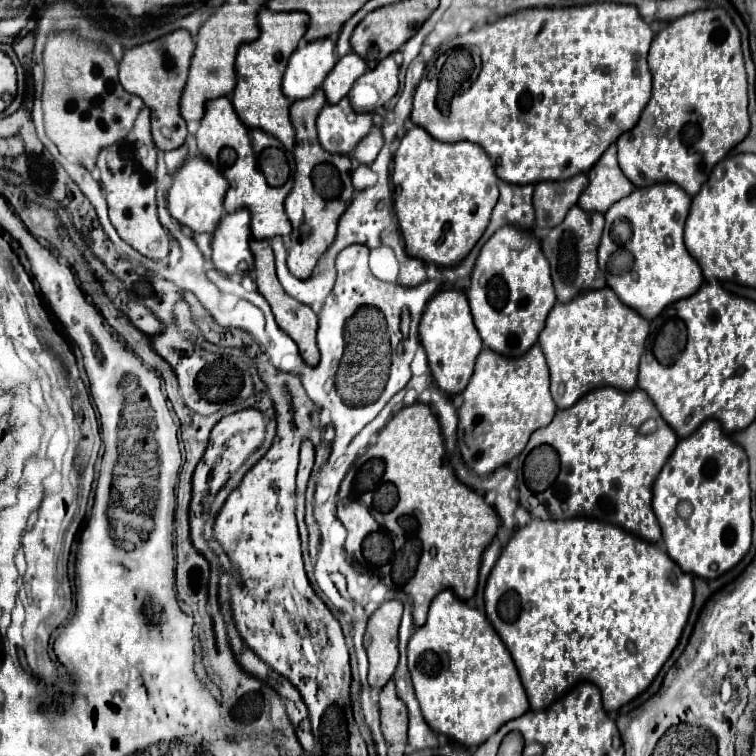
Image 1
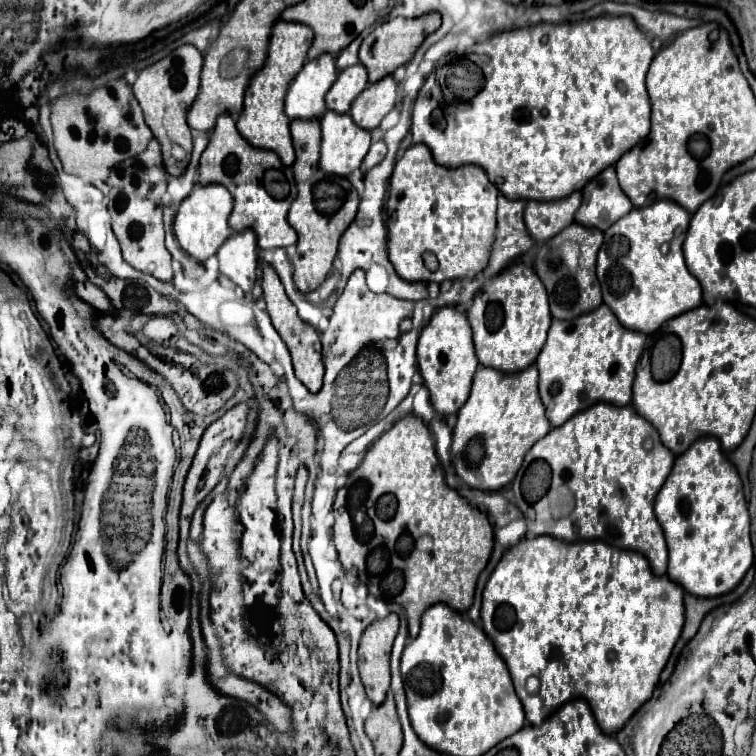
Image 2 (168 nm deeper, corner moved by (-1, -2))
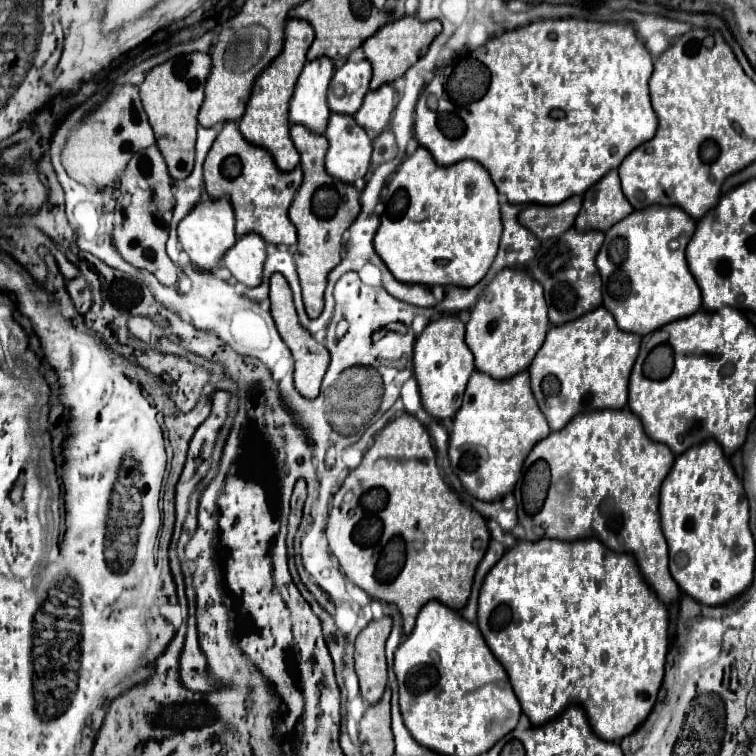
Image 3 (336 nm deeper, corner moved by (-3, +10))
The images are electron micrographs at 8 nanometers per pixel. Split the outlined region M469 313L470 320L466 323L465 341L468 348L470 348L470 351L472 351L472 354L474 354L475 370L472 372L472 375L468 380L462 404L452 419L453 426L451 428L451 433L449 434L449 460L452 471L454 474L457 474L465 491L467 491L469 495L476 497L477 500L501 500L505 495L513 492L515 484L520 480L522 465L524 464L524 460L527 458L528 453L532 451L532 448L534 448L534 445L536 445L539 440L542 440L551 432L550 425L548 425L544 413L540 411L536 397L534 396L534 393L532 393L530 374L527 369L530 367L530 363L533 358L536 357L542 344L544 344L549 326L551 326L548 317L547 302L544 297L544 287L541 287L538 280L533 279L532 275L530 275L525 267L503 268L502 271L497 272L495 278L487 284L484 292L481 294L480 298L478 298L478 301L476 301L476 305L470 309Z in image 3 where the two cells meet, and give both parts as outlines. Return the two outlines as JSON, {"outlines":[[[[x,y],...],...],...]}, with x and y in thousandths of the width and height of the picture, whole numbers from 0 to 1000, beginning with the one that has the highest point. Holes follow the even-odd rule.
{"outlines":[[[[694,353],[665,354],[657,360],[620,414],[615,451],[627,468],[628,489],[657,503],[700,487],[729,431],[720,380]]],[[[698,488],[657,503],[627,489],[594,574],[594,608],[615,649],[631,661],[663,661],[689,632],[690,615],[706,589],[729,571],[704,520]]]]}

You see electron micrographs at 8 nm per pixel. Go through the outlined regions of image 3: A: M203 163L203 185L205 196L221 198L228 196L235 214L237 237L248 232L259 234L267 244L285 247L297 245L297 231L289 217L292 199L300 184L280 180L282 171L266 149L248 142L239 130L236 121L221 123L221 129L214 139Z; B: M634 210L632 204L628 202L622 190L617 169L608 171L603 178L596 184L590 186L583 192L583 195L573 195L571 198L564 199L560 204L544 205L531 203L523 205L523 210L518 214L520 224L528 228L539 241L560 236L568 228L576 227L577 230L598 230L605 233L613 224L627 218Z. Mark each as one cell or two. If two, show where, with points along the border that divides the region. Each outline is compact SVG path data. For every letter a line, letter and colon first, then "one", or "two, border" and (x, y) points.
A: one
B: two, border (581, 195), (581, 205), (575, 217), (574, 226)

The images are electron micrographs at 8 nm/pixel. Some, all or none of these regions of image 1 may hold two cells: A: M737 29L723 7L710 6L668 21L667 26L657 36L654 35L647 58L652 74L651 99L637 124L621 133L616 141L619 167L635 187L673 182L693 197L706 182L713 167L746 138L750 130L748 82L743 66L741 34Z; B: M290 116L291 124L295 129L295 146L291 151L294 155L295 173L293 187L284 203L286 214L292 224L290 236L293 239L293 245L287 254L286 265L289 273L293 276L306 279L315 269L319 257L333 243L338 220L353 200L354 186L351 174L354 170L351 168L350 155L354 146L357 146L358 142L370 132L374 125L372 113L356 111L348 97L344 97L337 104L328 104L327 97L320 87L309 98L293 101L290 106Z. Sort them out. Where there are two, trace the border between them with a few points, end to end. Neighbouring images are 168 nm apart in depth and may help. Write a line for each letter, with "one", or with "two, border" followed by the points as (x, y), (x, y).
A: one
B: two, border (326, 102), (316, 115), (317, 139), (326, 149), (333, 153), (349, 155)

